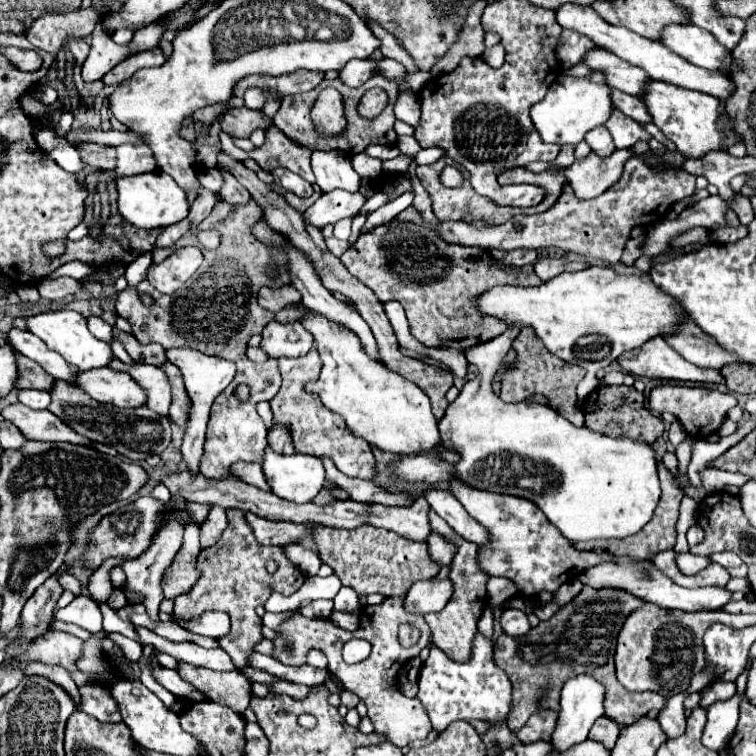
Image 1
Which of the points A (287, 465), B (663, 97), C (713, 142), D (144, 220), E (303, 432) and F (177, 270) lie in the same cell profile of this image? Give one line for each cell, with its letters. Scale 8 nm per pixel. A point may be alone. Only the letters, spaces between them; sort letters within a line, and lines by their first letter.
A
B C
D
E
F

